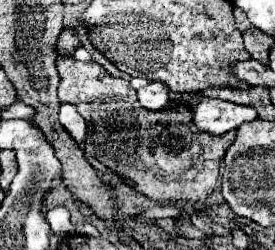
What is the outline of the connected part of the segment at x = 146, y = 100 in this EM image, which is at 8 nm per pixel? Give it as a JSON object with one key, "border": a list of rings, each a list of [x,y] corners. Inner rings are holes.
{"border":[[[149,82],[147,86],[139,88],[137,90],[137,100],[141,102],[141,106],[145,110],[153,110],[153,112],[161,110],[169,102],[167,90],[165,90],[165,86],[161,82]]]}

